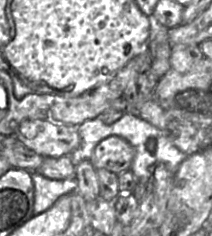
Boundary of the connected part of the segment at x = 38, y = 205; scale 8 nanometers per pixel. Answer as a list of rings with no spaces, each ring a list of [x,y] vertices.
[[[35,170],[32,171],[32,180],[34,184],[33,215],[50,208],[61,195],[76,191],[74,179],[51,179]]]

